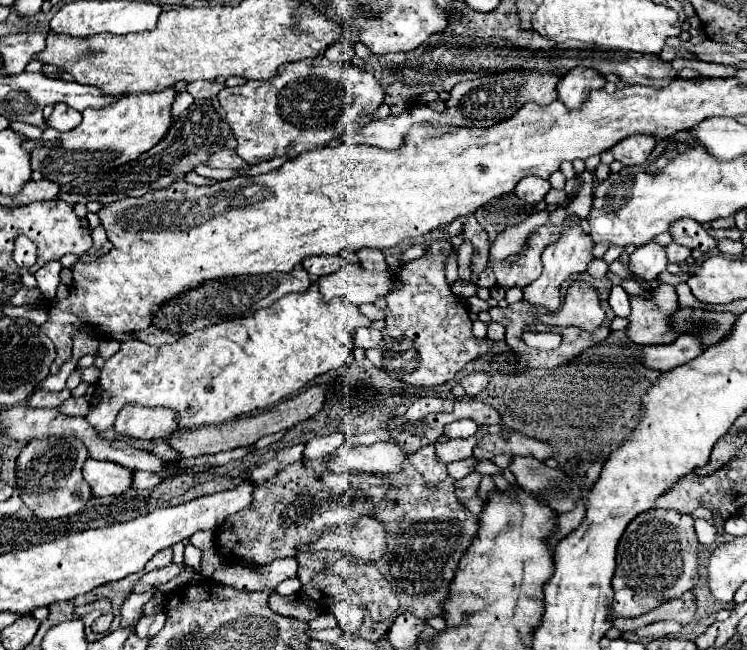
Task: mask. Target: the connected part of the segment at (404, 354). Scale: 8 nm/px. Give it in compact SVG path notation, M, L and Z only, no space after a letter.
M433 241L429 255L409 261L395 273L393 291L387 297L383 341L367 351L367 359L387 371L393 379L411 385L443 385L451 381L469 361L491 351L489 339L475 339L471 333L469 311L445 281L443 263L451 249L449 241Z

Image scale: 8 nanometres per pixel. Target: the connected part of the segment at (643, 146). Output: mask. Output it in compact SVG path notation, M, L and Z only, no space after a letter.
M631 135L627 139L623 139L621 143L617 143L611 153L615 155L615 159L619 163L623 163L625 167L633 167L633 165L643 165L649 157L649 153L655 147L655 139L651 135Z

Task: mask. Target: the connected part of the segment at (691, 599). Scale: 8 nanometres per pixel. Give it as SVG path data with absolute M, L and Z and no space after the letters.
M687 591L683 597L679 599L673 599L669 603L663 603L661 607L645 613L645 615L639 615L635 619L615 619L613 625L621 631L631 631L631 629L637 629L637 627L645 627L649 623L655 623L655 621L661 621L661 619L673 619L681 625L687 625L693 621L695 617L695 611L697 611L697 603L695 603L695 595L693 591Z

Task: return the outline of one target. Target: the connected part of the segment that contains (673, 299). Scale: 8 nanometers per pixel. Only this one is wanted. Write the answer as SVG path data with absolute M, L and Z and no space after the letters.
M659 285L651 291L651 299L631 297L631 315L627 325L629 341L637 345L667 345L673 343L669 317L677 311L677 293L673 285Z

